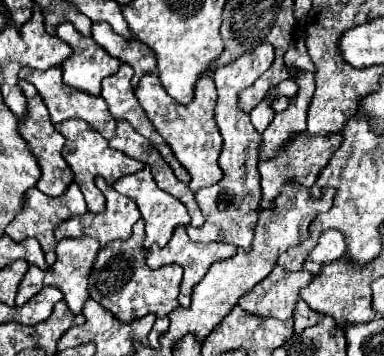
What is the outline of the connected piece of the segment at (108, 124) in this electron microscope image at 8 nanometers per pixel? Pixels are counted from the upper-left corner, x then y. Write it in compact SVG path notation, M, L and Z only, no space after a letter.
M54 66L54 68L48 68L48 70L32 70L32 68L22 68L20 72L20 78L28 80L36 90L38 94L42 96L42 100L46 102L46 108L50 112L50 120L54 124L58 122L64 122L64 120L70 120L70 118L80 118L80 120L86 120L96 132L100 132L106 140L112 140L114 138L114 118L112 114L108 112L108 106L104 102L102 96L92 96L92 94L86 94L82 90L76 90L72 86L66 86L62 82L62 68L60 66Z

